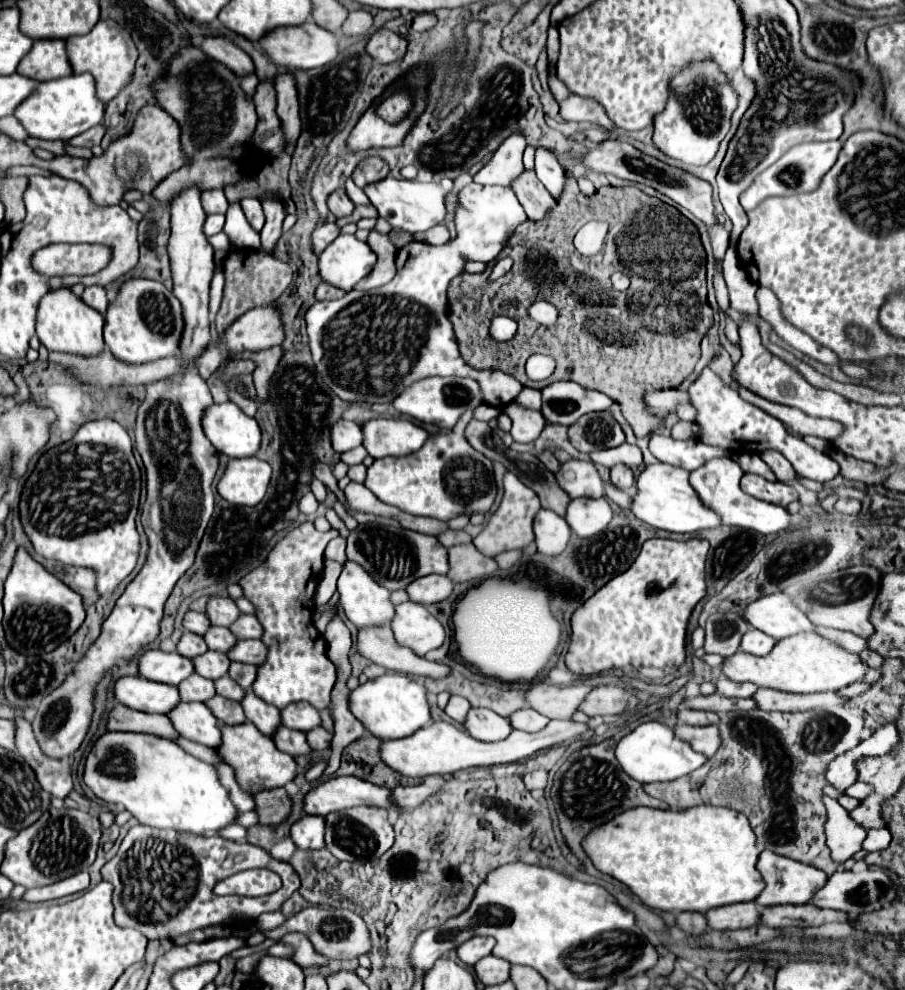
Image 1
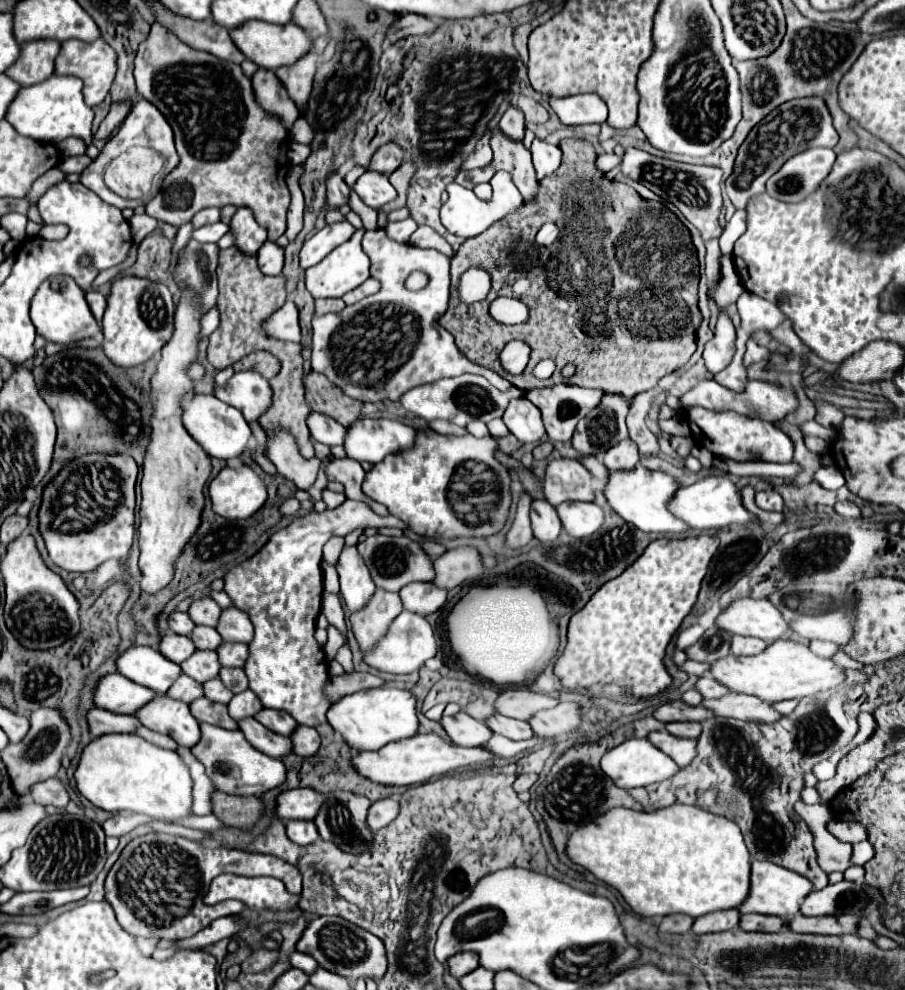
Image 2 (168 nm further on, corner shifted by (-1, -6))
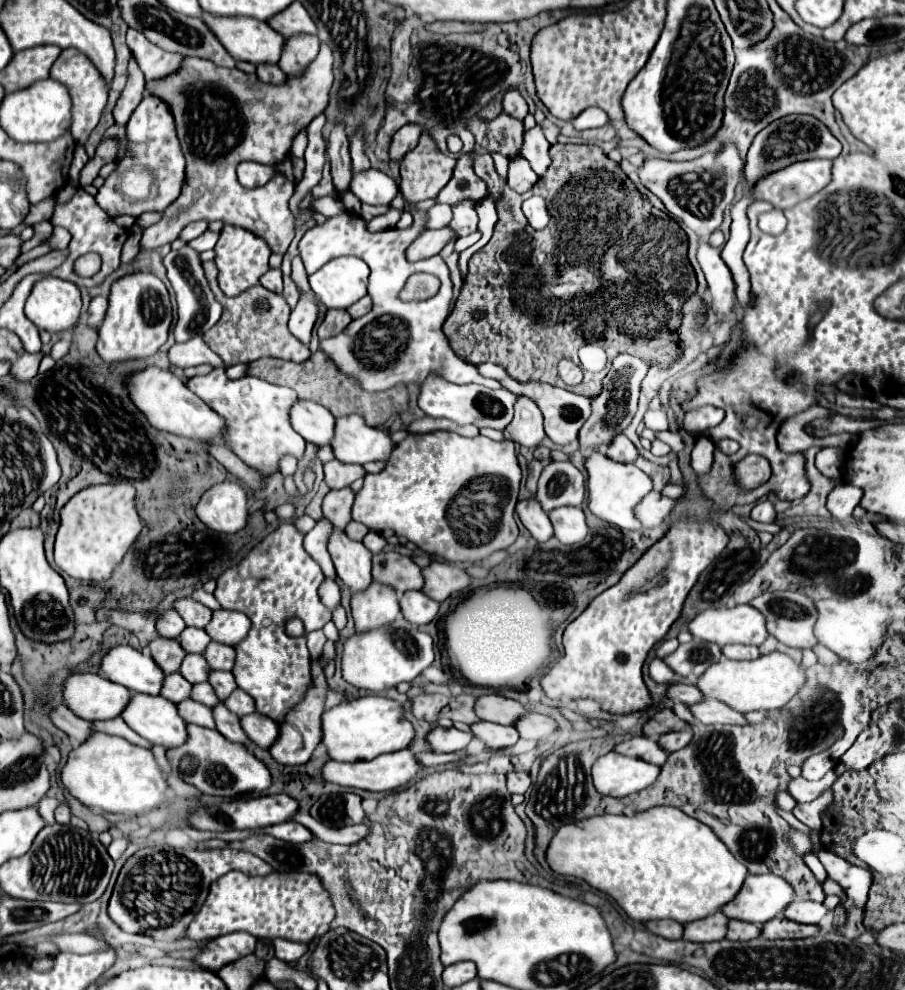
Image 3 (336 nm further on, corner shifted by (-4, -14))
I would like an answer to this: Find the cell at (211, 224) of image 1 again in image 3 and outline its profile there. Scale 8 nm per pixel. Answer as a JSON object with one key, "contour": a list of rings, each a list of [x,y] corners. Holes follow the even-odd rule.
{"contour":[[[206,230],[206,232],[204,232],[204,234],[200,234],[198,238],[190,240],[188,244],[190,244],[194,250],[198,250],[198,252],[204,252],[204,250],[212,250],[216,242],[218,242],[218,234],[216,234],[216,232],[210,232],[210,230]]]}

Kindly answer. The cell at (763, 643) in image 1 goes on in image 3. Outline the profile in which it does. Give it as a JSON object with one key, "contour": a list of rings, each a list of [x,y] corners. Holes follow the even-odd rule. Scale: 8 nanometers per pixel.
{"contour":[[[728,644],[728,646],[722,646],[720,650],[726,658],[732,658],[732,660],[754,660],[760,656],[756,646],[744,646],[744,644]]]}

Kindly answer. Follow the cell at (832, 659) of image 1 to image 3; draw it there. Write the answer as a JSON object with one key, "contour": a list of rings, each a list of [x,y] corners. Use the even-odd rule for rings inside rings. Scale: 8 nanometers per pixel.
{"contour":[[[772,652],[760,656],[756,660],[728,660],[722,658],[716,666],[710,666],[696,682],[696,688],[708,696],[728,704],[732,710],[738,712],[752,712],[752,710],[778,710],[782,708],[804,684],[806,674],[802,666],[798,666],[788,654]]]}

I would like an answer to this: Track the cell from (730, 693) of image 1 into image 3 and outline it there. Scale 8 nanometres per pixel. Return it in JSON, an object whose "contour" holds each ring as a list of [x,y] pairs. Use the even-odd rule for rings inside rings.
{"contour":[[[682,682],[670,684],[666,696],[668,696],[670,700],[678,700],[678,702],[688,704],[688,706],[690,706],[690,704],[696,704],[696,702],[700,702],[700,700],[704,698],[696,686],[692,686],[692,684],[682,684]]]}

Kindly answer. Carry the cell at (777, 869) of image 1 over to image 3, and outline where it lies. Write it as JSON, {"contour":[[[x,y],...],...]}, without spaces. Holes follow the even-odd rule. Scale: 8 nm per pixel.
{"contour":[[[750,874],[740,894],[720,910],[734,920],[762,926],[766,920],[780,916],[782,910],[796,900],[792,886],[774,874]]]}

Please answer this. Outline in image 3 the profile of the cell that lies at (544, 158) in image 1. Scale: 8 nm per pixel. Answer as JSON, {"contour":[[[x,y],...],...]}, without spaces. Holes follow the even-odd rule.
{"contour":[[[538,124],[534,128],[530,128],[530,130],[524,130],[524,142],[522,142],[520,154],[530,162],[532,170],[538,176],[542,176],[548,170],[548,166],[550,166],[548,148],[550,148],[550,144],[544,138],[542,128]]]}

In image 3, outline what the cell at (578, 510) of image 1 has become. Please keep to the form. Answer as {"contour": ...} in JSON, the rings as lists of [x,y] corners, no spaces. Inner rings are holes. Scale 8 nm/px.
{"contour":[[[574,506],[556,508],[548,512],[550,522],[554,526],[554,536],[564,544],[578,544],[588,534],[588,524],[584,518],[584,512]]]}

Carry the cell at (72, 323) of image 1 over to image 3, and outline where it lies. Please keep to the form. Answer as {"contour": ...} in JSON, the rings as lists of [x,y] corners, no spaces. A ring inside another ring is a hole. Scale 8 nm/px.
{"contour":[[[44,276],[36,282],[26,300],[28,320],[48,332],[72,330],[80,316],[80,308],[82,300],[78,286],[56,276]]]}

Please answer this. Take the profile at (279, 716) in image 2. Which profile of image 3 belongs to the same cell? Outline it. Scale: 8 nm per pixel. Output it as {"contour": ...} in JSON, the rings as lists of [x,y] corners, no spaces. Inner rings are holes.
{"contour":[[[258,712],[240,718],[240,726],[244,734],[248,734],[248,738],[260,748],[270,748],[278,738],[278,724],[272,718]]]}

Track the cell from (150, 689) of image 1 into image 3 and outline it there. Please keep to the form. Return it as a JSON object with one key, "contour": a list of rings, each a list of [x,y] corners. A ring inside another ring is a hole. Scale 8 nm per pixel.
{"contour":[[[74,672],[64,680],[64,704],[84,720],[110,720],[120,716],[130,690],[90,672]]]}

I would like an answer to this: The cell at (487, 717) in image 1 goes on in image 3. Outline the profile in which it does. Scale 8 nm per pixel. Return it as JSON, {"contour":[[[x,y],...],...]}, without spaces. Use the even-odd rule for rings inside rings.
{"contour":[[[436,726],[434,730],[430,730],[430,734],[426,734],[426,742],[432,752],[460,752],[468,746],[470,740],[470,732],[460,732],[456,728],[442,726]]]}

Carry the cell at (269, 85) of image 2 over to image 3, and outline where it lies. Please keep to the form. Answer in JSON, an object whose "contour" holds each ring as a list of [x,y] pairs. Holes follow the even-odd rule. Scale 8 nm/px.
{"contour":[[[264,64],[264,66],[258,66],[256,70],[258,78],[262,82],[268,82],[268,84],[282,84],[286,80],[286,74],[280,70],[278,64]]]}

